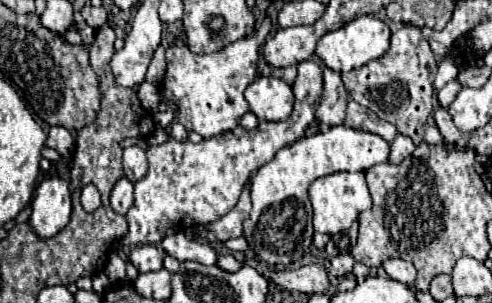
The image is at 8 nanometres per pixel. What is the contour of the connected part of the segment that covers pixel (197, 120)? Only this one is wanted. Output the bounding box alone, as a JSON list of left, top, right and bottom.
[162,17,272,138]

